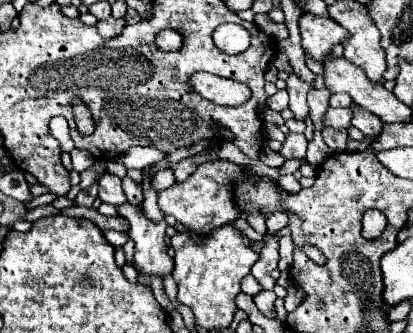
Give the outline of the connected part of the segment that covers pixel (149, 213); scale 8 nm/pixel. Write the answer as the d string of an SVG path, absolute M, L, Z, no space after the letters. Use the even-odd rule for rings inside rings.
M144 169L144 183L142 183L142 187L144 187L144 203L142 203L142 207L144 207L146 219L162 221L164 213L156 205L156 191L150 187L150 173L148 173L148 169Z

